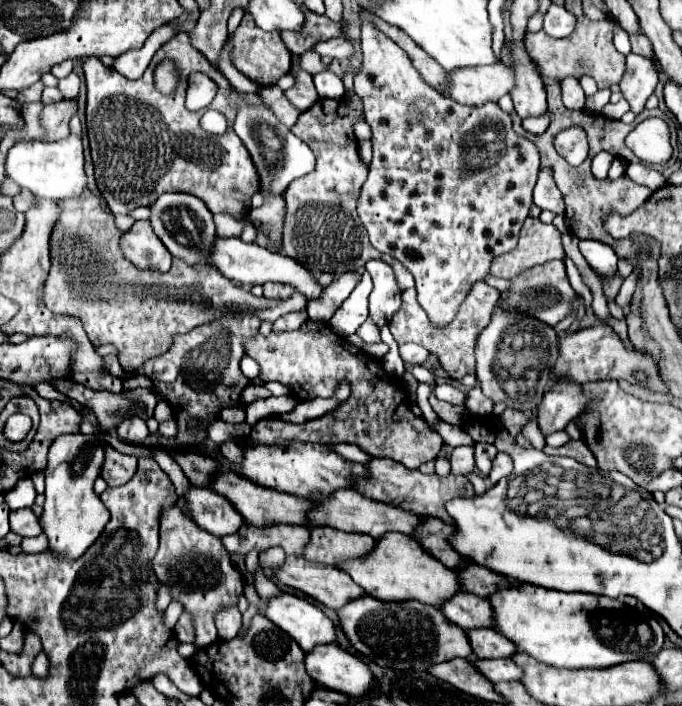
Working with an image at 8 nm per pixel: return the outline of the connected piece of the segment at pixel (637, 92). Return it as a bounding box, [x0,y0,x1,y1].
[619,53,657,115]

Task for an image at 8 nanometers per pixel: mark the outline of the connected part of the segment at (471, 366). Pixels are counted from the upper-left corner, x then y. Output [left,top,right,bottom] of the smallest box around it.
[389,283,501,379]

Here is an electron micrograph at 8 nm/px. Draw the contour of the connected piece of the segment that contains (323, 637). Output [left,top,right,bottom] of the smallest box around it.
[265,593,337,653]

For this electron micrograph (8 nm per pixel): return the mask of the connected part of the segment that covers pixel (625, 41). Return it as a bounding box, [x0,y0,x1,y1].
[615,25,631,55]

